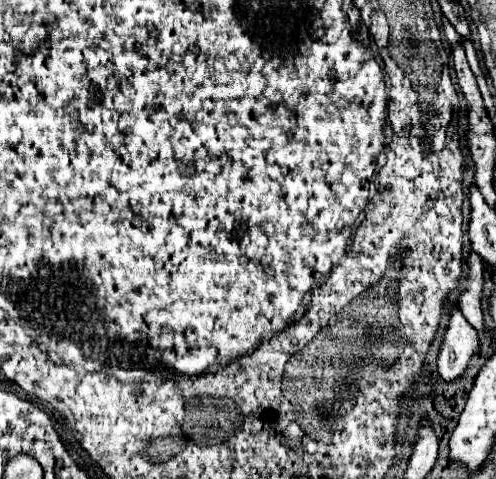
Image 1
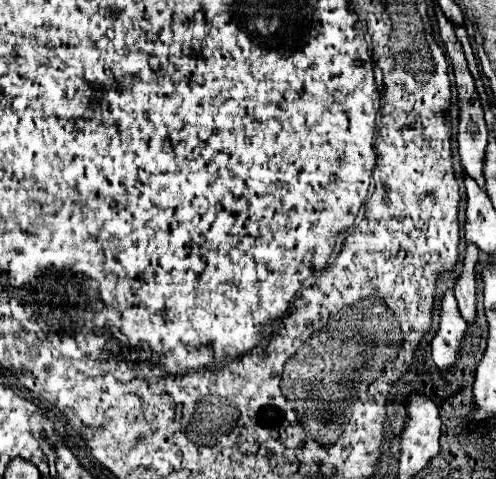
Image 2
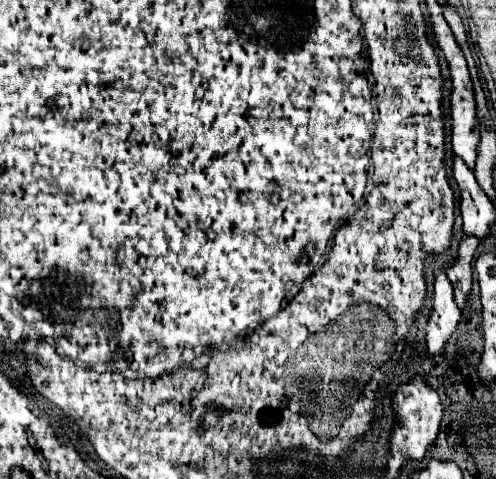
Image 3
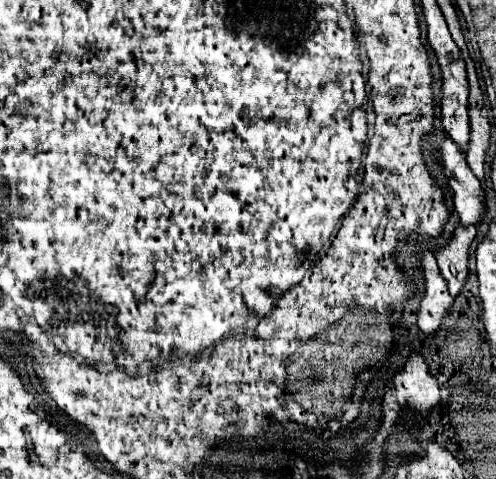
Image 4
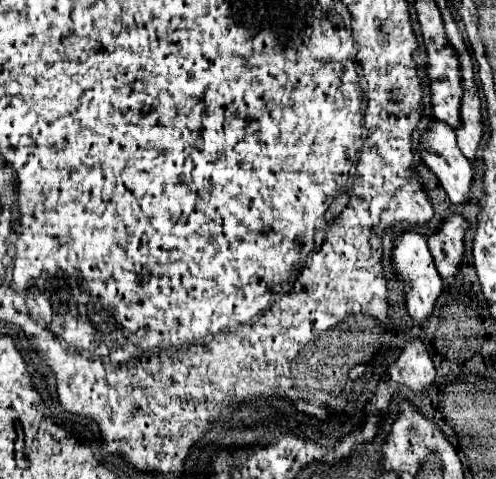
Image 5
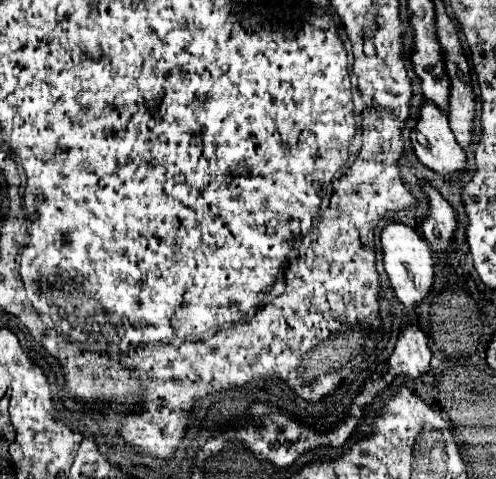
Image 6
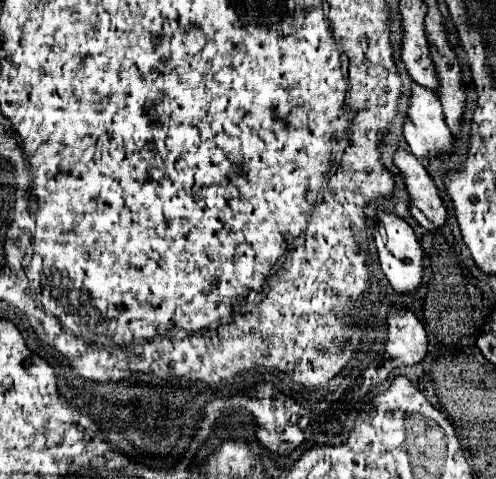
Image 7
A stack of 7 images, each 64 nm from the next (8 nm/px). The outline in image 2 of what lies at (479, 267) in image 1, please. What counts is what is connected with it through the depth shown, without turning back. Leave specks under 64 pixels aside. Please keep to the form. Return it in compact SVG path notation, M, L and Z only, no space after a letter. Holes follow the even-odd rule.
M474 244L466 246L462 272L456 276L454 294L458 302L458 310L464 320L472 322L476 318L476 264L478 264L478 248Z

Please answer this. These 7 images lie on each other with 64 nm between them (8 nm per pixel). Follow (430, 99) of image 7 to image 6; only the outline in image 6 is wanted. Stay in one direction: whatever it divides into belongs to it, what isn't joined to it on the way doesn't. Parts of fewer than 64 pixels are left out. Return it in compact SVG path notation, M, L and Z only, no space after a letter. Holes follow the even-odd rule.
M428 98L422 100L420 116L416 120L416 126L410 132L410 142L412 142L412 150L418 156L418 160L424 166L434 168L436 172L440 172L446 178L458 178L458 172L466 168L466 154L460 148L460 144L456 142L456 138L452 136L452 130L448 128L446 114Z

